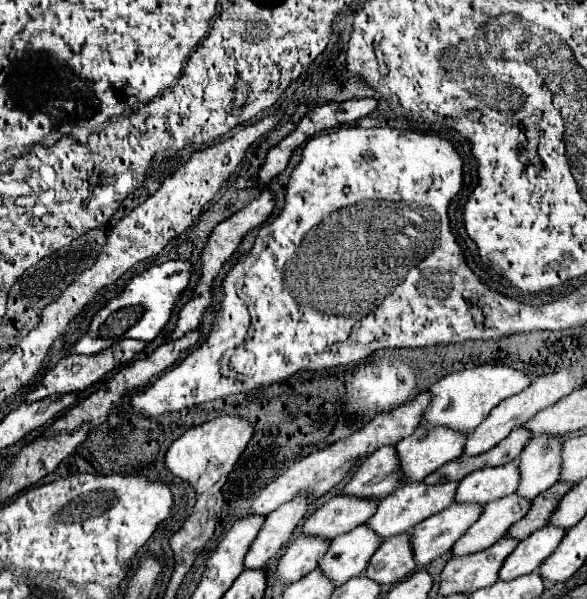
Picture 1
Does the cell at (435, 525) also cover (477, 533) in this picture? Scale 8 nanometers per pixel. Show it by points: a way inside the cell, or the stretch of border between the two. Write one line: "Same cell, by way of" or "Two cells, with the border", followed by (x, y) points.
Two cells, with the border (450, 553), (454, 542), (457, 542), (467, 532), (467, 529), (476, 522), (477, 517), (480, 517), (482, 507)

